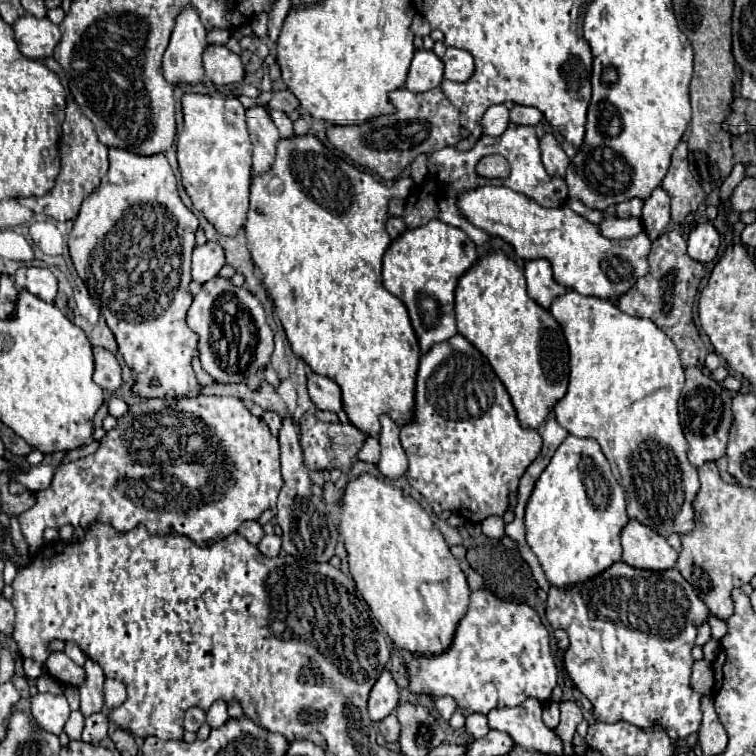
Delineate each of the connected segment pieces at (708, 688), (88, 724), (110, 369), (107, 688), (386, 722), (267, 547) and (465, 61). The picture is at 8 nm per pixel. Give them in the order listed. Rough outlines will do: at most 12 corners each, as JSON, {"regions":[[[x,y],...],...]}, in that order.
{"regions":[[[706,659],[692,667],[690,687],[702,695],[714,693],[714,673]],[[92,713],[84,719],[82,739],[100,743],[108,735],[108,717]],[[94,347],[94,381],[106,391],[122,385],[116,357]],[[118,679],[104,681],[108,709],[126,701],[126,685]],[[396,713],[380,721],[380,733],[388,743],[400,737]],[[264,535],[258,549],[264,557],[276,557],[282,541],[276,535]],[[448,47],[444,79],[464,83],[474,59],[464,49]]]}

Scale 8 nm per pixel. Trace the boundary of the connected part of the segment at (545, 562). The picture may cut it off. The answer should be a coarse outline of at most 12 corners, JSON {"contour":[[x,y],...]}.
{"contour":[[568,435],[526,505],[552,587],[620,561],[624,491],[594,439]]}

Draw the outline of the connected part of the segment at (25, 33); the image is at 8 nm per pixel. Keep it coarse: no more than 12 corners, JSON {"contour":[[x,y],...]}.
{"contour":[[20,17],[12,27],[28,59],[46,59],[62,39],[48,17]]}

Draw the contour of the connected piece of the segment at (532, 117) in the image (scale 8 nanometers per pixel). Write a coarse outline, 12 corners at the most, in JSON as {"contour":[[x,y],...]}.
{"contour":[[514,105],[510,121],[516,125],[538,125],[542,113],[534,107]]}

